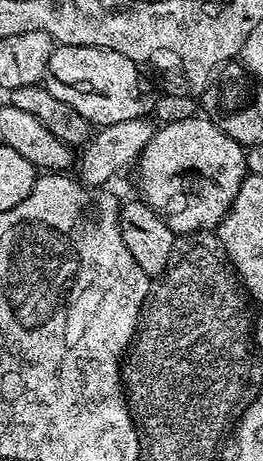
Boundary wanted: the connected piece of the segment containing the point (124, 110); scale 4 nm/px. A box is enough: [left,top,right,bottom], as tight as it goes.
[44,43,156,126]

